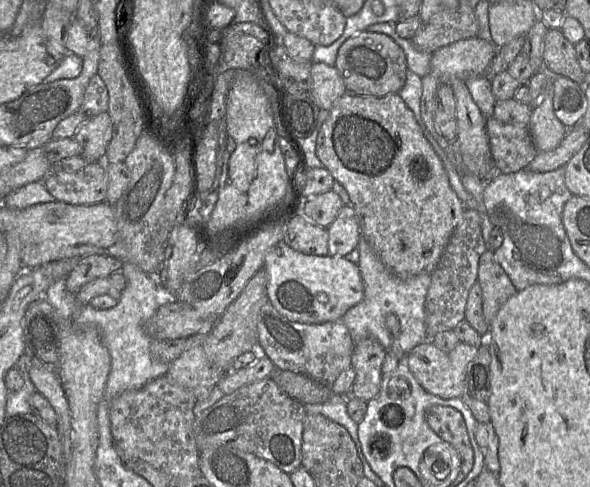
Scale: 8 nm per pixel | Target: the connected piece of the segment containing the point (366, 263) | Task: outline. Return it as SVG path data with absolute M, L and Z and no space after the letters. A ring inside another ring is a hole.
M360 238L357 248L357 266L364 284L364 295L358 304L339 319L349 330L354 343L374 337L388 351L393 343L393 337L386 326L386 318L390 314L395 314L400 321L397 342L406 354L415 346L430 341L426 332L425 299L431 283L431 274L399 277L384 266L367 241Z

